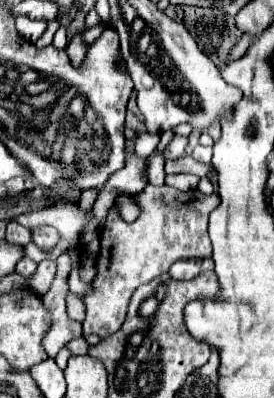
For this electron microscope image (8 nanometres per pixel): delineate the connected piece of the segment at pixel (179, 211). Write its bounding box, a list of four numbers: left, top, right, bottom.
[80,183,220,337]

